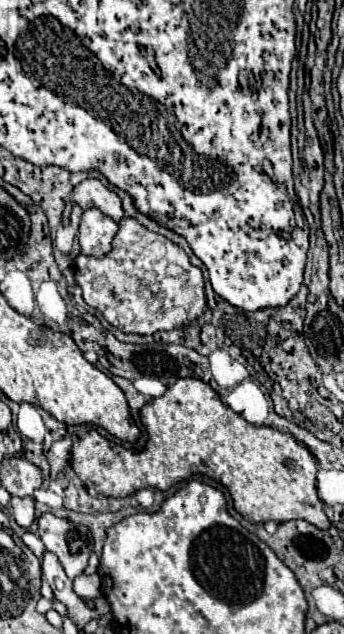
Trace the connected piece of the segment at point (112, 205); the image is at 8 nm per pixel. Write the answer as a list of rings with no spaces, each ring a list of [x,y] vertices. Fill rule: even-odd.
[[[86,178],[78,186],[74,186],[72,202],[78,204],[82,210],[100,208],[104,214],[108,214],[116,222],[120,222],[120,218],[124,216],[120,198],[96,178]]]

